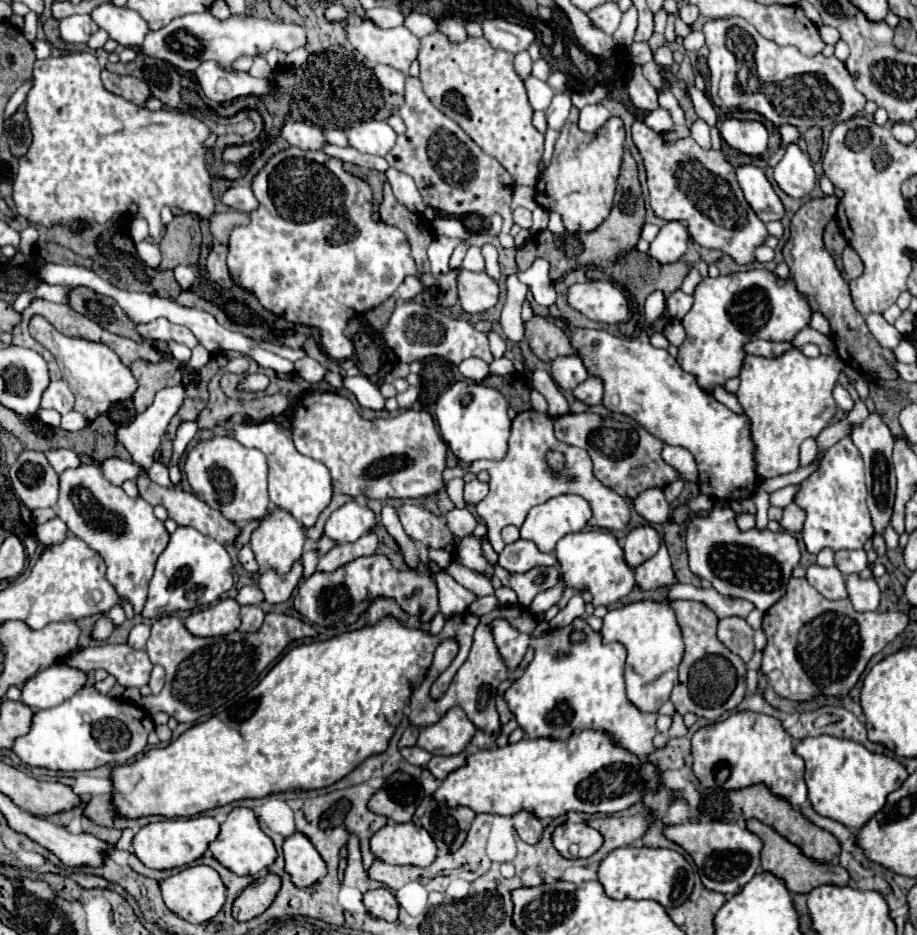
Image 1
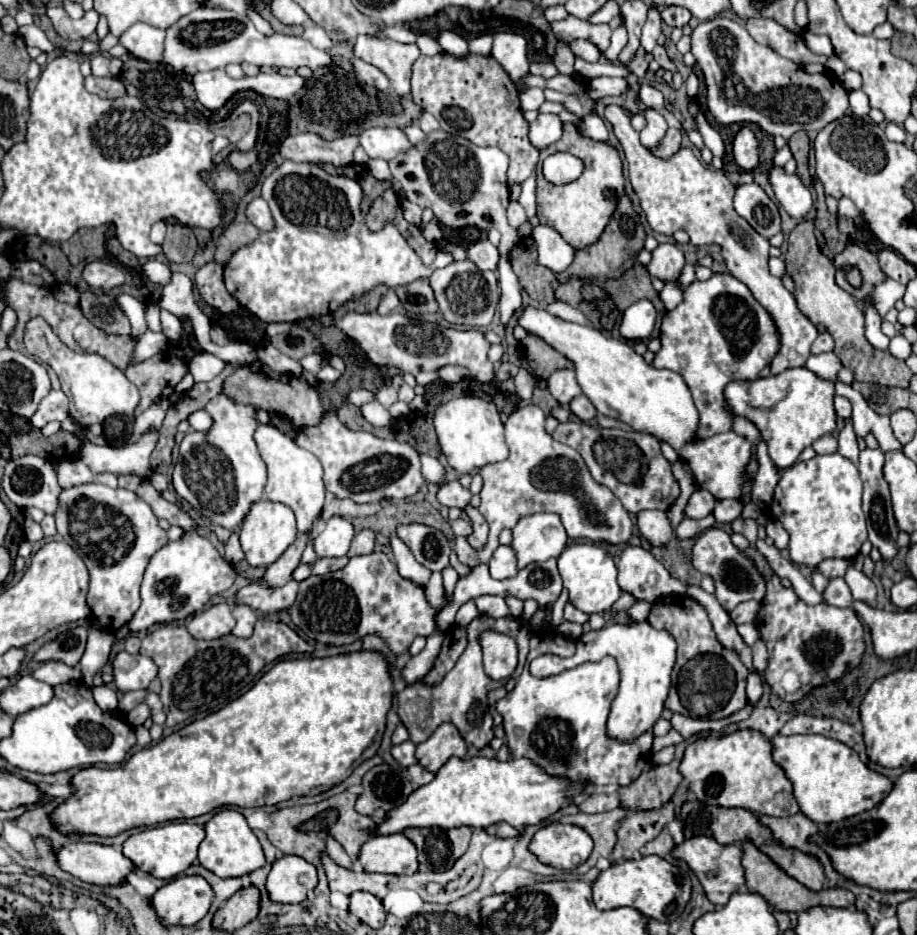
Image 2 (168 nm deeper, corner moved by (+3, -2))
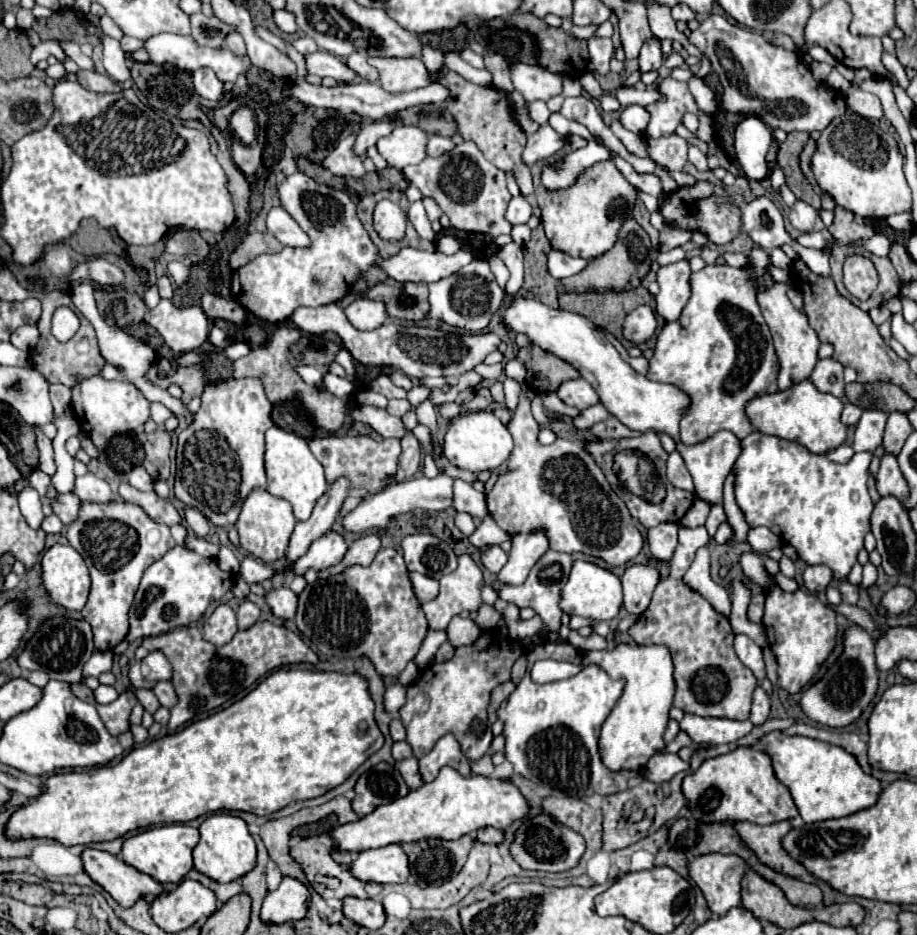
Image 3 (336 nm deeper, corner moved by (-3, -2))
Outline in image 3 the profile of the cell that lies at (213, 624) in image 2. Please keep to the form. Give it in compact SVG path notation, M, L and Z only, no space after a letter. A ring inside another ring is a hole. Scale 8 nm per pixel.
M219 604L215 612L205 620L201 632L203 632L203 638L207 638L207 642L215 646L227 644L237 632L235 612L227 604Z

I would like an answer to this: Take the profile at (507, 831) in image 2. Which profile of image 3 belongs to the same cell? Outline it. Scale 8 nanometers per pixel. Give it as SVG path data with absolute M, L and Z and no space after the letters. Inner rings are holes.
M483 828L475 834L475 838L479 842L489 842L489 844L501 844L505 840L505 834L503 830L497 830L497 828Z

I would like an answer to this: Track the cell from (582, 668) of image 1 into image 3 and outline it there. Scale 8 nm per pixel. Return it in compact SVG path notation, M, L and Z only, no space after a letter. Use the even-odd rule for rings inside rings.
M537 642L527 652L527 674L515 692L499 706L497 716L503 720L505 730L505 758L513 764L513 770L523 778L563 792L567 796L587 798L593 794L615 794L627 790L629 780L639 774L639 770L619 770L611 772L601 762L599 754L599 732L601 724L609 716L617 698L623 692L623 680L611 680L605 670L591 664L585 666L577 676L567 680L557 680L549 684L535 684L529 676L529 668L539 658L553 658L565 662L581 662L581 654L567 642Z

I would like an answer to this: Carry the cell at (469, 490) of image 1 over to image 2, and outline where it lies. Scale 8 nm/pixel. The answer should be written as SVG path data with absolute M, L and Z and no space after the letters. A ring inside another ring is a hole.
M443 482L439 484L439 490L437 490L437 500L441 506L447 506L447 508L465 508L465 504L469 504L471 500L471 492L465 490L459 482Z

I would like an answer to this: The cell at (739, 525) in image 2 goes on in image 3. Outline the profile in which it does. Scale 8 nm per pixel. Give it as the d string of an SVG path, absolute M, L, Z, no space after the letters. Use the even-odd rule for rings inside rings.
M775 582L765 592L765 616L763 628L767 642L779 664L779 686L789 694L801 692L813 676L819 672L821 664L835 650L837 638L837 620L835 612L827 608L815 594L799 588L795 592L783 592Z

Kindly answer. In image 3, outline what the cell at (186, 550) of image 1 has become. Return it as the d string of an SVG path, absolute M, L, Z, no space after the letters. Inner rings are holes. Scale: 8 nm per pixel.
M183 546L171 548L143 574L143 580L135 594L135 602L129 610L131 626L127 640L133 642L137 638L157 636L173 628L189 626L191 622L199 620L205 614L211 602L225 596L233 588L233 584L235 584L235 576L231 572L223 572L217 566L215 558L199 556L197 552L191 552Z

